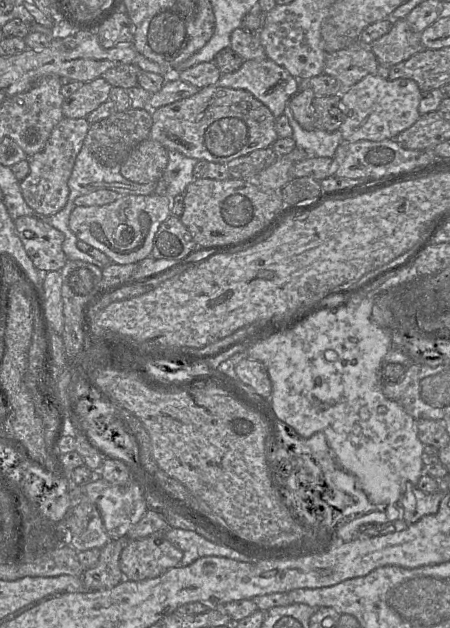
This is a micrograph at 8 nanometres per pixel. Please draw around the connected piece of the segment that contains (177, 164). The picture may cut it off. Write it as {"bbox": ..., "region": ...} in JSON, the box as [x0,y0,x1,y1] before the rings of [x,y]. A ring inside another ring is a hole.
{"bbox":[160,150,197,198],"region":[[[167,150],[168,162],[160,180],[165,183],[165,195],[174,198],[183,194],[186,186],[194,180],[192,171],[197,159],[188,158],[175,150]]]}

